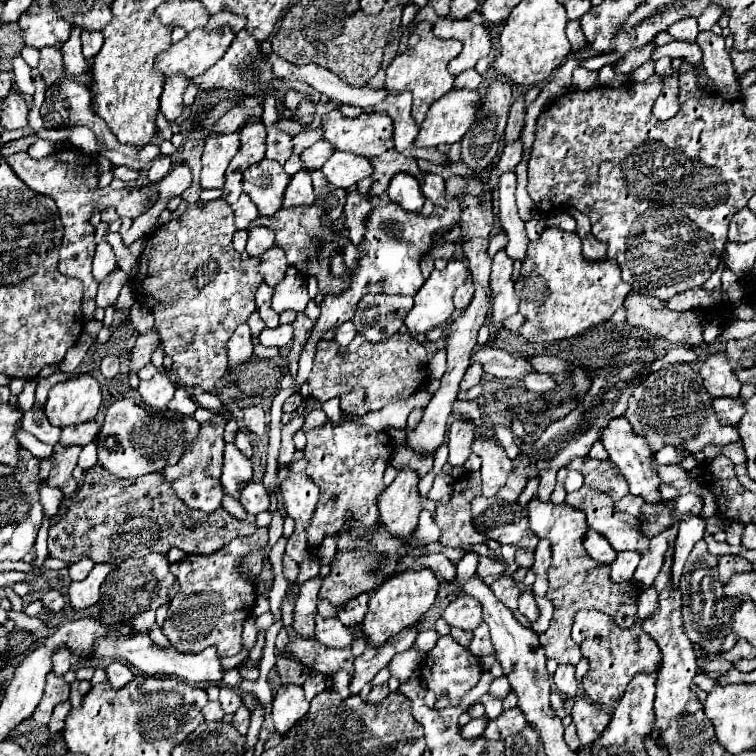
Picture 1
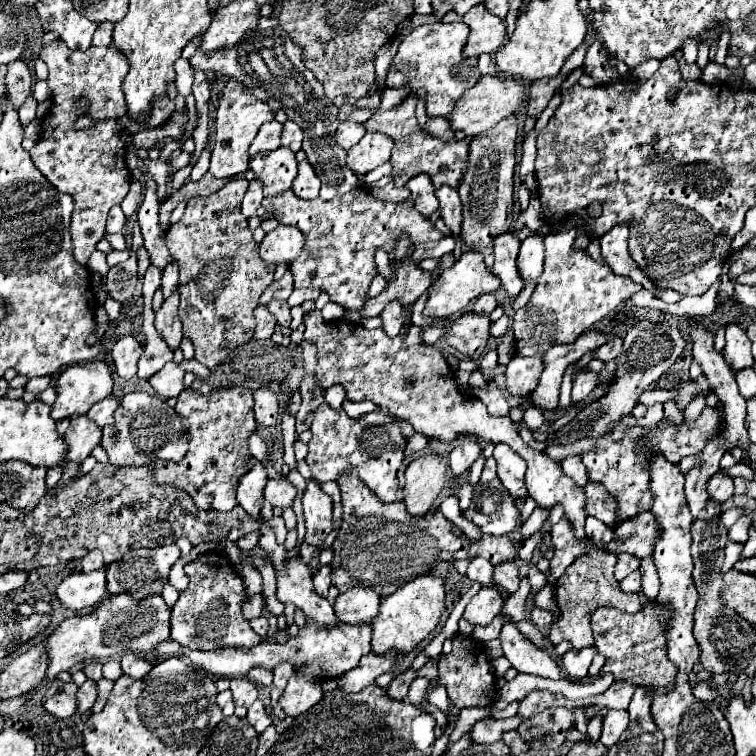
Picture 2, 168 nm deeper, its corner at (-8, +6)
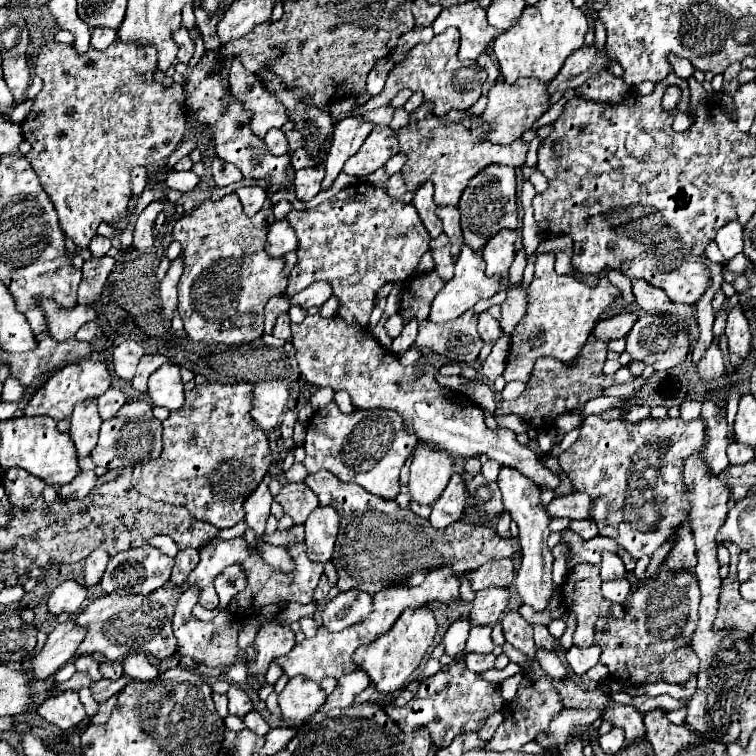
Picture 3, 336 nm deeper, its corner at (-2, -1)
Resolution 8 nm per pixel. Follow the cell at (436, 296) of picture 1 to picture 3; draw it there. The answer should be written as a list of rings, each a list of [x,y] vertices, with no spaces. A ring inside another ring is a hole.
[[[461,248],[461,254],[455,262],[455,276],[441,288],[441,292],[435,296],[433,304],[431,304],[431,314],[429,320],[431,322],[447,322],[447,320],[455,320],[459,318],[463,312],[467,312],[477,300],[481,298],[489,298],[493,296],[501,286],[499,278],[489,278],[485,276],[485,260],[481,256],[473,256],[473,252],[469,252],[469,248]]]

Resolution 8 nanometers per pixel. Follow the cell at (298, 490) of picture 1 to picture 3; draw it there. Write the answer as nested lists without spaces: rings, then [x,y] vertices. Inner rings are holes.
[[[331,506],[315,508],[305,520],[305,544],[307,556],[315,562],[331,560],[335,538],[339,532],[339,514]]]

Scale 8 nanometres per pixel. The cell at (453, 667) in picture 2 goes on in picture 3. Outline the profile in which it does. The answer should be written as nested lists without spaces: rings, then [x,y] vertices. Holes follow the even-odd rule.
[[[451,662],[443,666],[437,674],[425,678],[417,690],[417,694],[405,704],[395,706],[387,704],[383,706],[385,712],[403,728],[403,732],[411,732],[417,728],[429,728],[433,744],[437,748],[445,748],[451,744],[451,740],[467,730],[477,732],[485,720],[503,710],[503,698],[499,694],[499,686],[485,682],[477,672],[471,672],[463,662]]]

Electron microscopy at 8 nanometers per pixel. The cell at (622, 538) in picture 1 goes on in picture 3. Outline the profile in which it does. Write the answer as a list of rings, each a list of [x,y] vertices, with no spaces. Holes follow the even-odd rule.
[[[581,492],[561,496],[561,498],[553,498],[551,504],[547,506],[549,516],[569,518],[569,520],[591,518],[591,510],[593,510],[593,500],[587,494],[581,494]]]

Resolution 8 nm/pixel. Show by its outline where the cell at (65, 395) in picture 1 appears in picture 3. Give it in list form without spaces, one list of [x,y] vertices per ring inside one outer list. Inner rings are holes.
[[[81,360],[77,364],[69,364],[57,374],[53,374],[39,392],[31,398],[31,402],[25,408],[27,416],[51,416],[53,420],[63,420],[69,418],[75,404],[91,400],[101,396],[107,388],[111,386],[111,376],[107,372],[107,366],[103,362],[93,362],[93,360]]]

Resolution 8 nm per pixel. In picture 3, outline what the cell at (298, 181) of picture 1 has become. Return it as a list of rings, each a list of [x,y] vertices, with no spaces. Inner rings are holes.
[[[303,168],[295,172],[295,194],[299,200],[311,200],[323,182],[323,168]]]

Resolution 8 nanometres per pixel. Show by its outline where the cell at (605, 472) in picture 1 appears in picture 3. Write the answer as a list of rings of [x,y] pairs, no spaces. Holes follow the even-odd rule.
[[[599,416],[585,418],[581,434],[575,444],[559,456],[561,468],[575,482],[577,492],[585,492],[593,498],[593,518],[599,526],[599,534],[615,538],[633,558],[651,556],[667,538],[673,528],[689,514],[689,502],[685,496],[681,468],[685,460],[701,450],[705,438],[705,422],[701,418],[683,422],[681,418],[645,418],[637,424],[623,418],[605,422]]]

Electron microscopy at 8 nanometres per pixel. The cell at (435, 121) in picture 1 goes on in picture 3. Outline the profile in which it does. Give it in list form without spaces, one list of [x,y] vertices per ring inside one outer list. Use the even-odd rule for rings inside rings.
[[[521,78],[515,84],[507,84],[503,80],[497,82],[489,90],[487,108],[481,114],[481,120],[487,126],[487,130],[483,130],[481,136],[495,144],[511,144],[513,140],[519,140],[521,134],[525,130],[529,130],[533,126],[533,122],[549,110],[549,104],[547,104],[549,96],[545,94],[545,88],[547,88],[545,82],[533,80],[533,78]]]

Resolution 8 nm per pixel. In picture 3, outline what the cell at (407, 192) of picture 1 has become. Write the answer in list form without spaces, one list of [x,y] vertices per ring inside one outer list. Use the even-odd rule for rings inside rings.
[[[423,184],[421,188],[415,190],[413,206],[417,208],[419,218],[421,218],[423,226],[427,228],[427,232],[431,234],[431,238],[439,236],[443,232],[443,228],[441,228],[441,220],[437,220],[437,216],[435,216],[437,204],[433,204],[433,184]]]

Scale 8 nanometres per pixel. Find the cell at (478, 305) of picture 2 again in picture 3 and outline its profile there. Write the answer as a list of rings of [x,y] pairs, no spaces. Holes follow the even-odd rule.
[[[479,312],[477,314],[477,330],[479,330],[479,334],[485,342],[487,340],[497,340],[503,334],[499,322],[489,312]]]

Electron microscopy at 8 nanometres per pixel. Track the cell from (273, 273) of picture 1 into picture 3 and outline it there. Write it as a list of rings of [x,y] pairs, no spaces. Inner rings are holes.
[[[287,220],[273,222],[267,232],[265,252],[271,258],[281,258],[295,248],[297,248],[297,236],[295,236],[295,230],[289,226],[289,222]]]

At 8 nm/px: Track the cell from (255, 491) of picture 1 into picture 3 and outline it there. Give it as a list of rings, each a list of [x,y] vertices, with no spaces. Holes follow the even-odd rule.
[[[299,482],[299,484],[285,484],[281,488],[281,492],[273,500],[277,500],[283,506],[285,514],[289,514],[295,520],[295,524],[303,524],[305,518],[307,518],[307,514],[313,508],[319,506],[317,496],[303,482]]]

